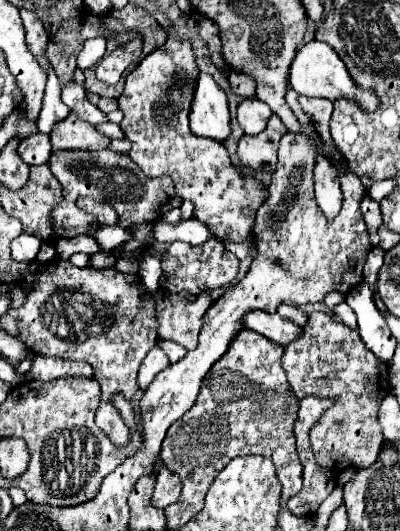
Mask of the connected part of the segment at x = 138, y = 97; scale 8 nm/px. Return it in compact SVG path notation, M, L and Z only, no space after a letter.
M172 24L166 26L164 30L168 36L166 44L162 44L160 48L150 52L146 58L142 58L142 62L126 76L126 88L118 98L120 110L124 112L124 120L120 126L126 138L132 142L130 158L144 170L146 176L162 176L162 174L170 176L174 180L178 196L194 204L194 218L206 224L212 236L220 238L222 242L246 242L254 238L252 228L254 228L256 212L264 204L268 190L262 188L260 180L248 178L242 172L238 172L238 168L230 162L230 156L224 144L218 144L210 138L198 138L190 132L190 126L188 126L190 100L194 98L194 84L198 82L200 68L196 64L196 56L190 40L180 38L172 30Z

